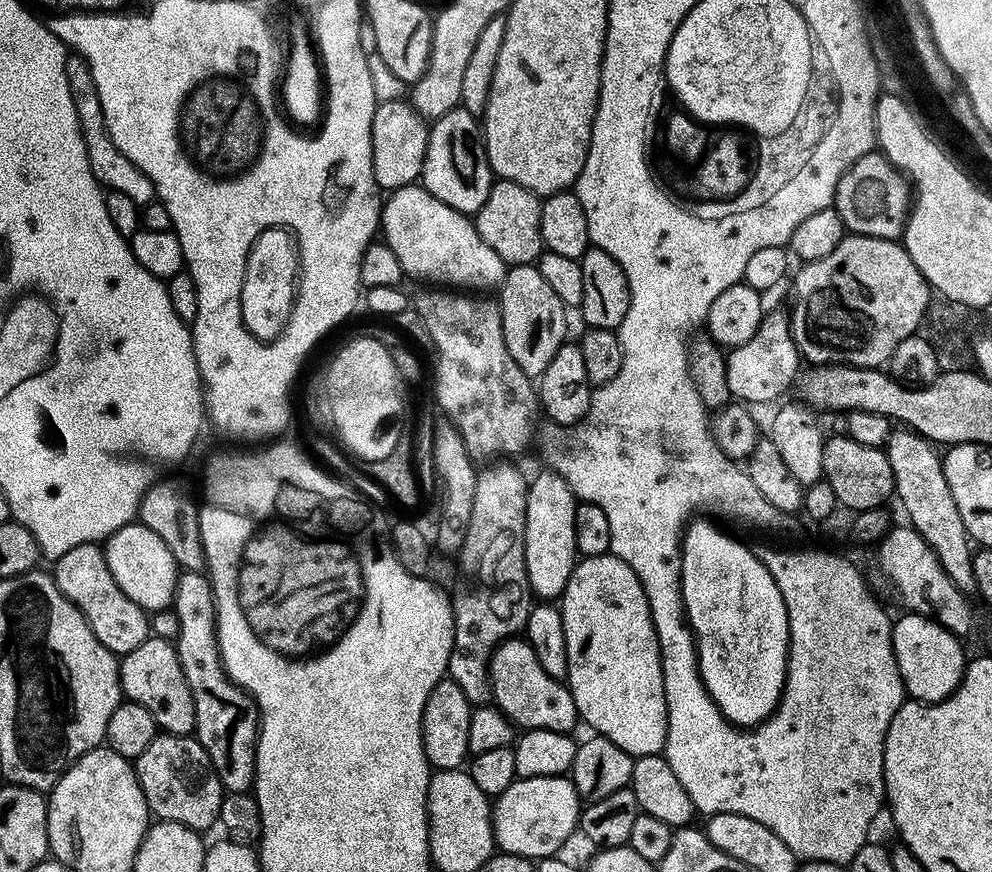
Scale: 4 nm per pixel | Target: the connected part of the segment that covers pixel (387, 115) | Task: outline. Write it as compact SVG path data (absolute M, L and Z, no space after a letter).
M407 99L377 103L374 118L370 122L370 146L372 147L372 173L377 189L393 190L415 185L424 165L428 145L429 125L419 116Z

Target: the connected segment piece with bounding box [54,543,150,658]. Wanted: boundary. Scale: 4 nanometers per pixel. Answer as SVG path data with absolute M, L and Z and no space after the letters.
M99 543L74 546L74 550L66 550L66 554L55 557L54 564L58 590L62 590L62 594L74 602L74 606L78 606L90 630L94 630L94 638L98 638L106 650L122 658L130 650L138 650L138 646L150 638L149 613L122 594L118 582L114 582L110 574L104 549Z

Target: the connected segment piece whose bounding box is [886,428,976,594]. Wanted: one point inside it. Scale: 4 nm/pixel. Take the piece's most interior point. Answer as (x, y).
(918, 476)

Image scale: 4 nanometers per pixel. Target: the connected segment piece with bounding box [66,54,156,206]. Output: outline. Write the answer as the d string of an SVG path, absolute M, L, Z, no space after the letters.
M69 54L66 58L66 86L70 86L70 98L74 98L74 114L78 114L80 133L86 146L86 158L96 181L105 189L126 194L126 198L130 198L130 202L135 204L143 206L153 203L156 200L156 191L150 178L146 178L146 174L142 174L142 170L138 170L138 166L134 166L134 162L130 162L130 158L126 158L126 154L122 154L122 150L114 146L114 138L110 138L104 121L102 102L90 74L90 66L78 55Z

